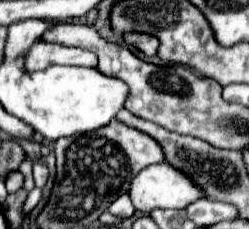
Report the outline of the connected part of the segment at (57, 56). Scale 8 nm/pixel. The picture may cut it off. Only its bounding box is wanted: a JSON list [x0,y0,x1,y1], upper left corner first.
[25,42,97,72]

